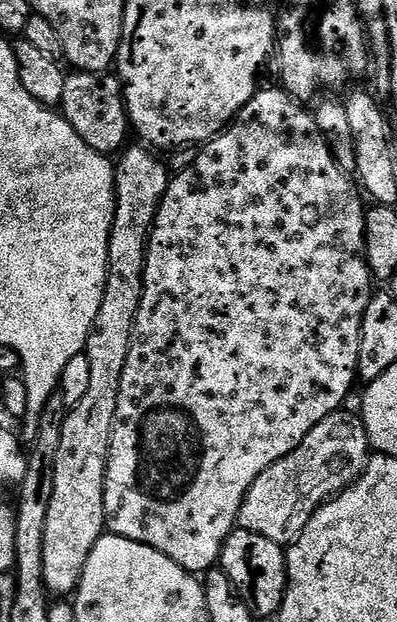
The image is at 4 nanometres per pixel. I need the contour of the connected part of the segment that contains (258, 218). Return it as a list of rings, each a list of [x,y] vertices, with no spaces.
[[[281,86],[265,88],[263,87],[255,92],[254,97],[238,111],[237,116],[234,117],[229,127],[219,132],[213,140],[201,145],[199,152],[202,153],[179,176],[177,173],[171,179],[168,190],[162,199],[162,204],[158,207],[158,213],[154,219],[154,228],[150,231],[150,244],[146,247],[146,269],[144,270],[142,301],[136,318],[132,346],[128,350],[128,362],[124,362],[124,374],[120,378],[120,398],[116,406],[114,433],[110,439],[110,457],[106,463],[104,510],[106,511],[107,529],[120,538],[128,538],[132,542],[152,546],[152,550],[160,550],[160,554],[172,558],[172,562],[179,564],[185,572],[195,574],[205,574],[221,561],[222,545],[238,528],[240,508],[244,506],[244,498],[248,494],[252,482],[256,482],[256,478],[260,478],[260,474],[264,474],[264,470],[268,470],[268,466],[272,466],[280,458],[292,454],[292,450],[296,450],[296,446],[300,446],[300,442],[304,442],[304,438],[308,438],[308,434],[316,425],[324,422],[324,418],[328,418],[345,405],[342,403],[349,398],[350,391],[353,390],[354,384],[356,385],[358,380],[358,359],[360,358],[360,338],[362,337],[362,327],[364,326],[364,314],[368,310],[368,302],[371,296],[376,291],[376,284],[370,275],[370,267],[366,261],[366,213],[368,204],[360,191],[359,185],[352,179],[351,173],[346,172],[336,162],[336,158],[332,154],[324,134],[320,134],[320,126],[314,121],[313,111],[303,101],[294,99]]]

